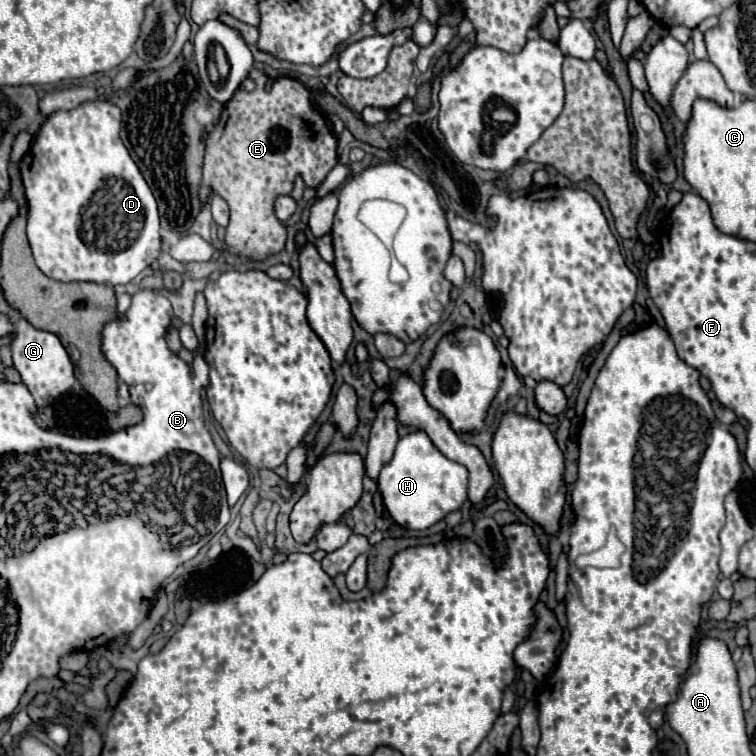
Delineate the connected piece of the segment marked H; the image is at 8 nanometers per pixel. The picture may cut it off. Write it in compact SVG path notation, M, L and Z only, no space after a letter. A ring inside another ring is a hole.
M413 431L399 439L393 459L381 469L377 485L395 523L405 529L423 531L445 519L451 511L461 509L467 499L467 469L449 461L425 431Z

